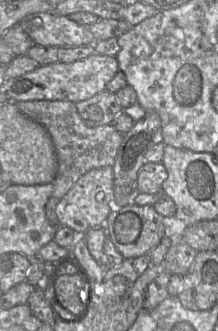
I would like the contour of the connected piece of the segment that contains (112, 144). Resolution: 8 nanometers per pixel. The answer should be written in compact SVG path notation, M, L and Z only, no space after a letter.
M30 100L17 102L16 105L24 115L41 124L52 139L57 157L57 173L53 181L53 192L45 206L45 213L49 222L59 227L57 204L85 173L92 169L113 166L123 135L111 125L86 125L75 103L70 101Z

